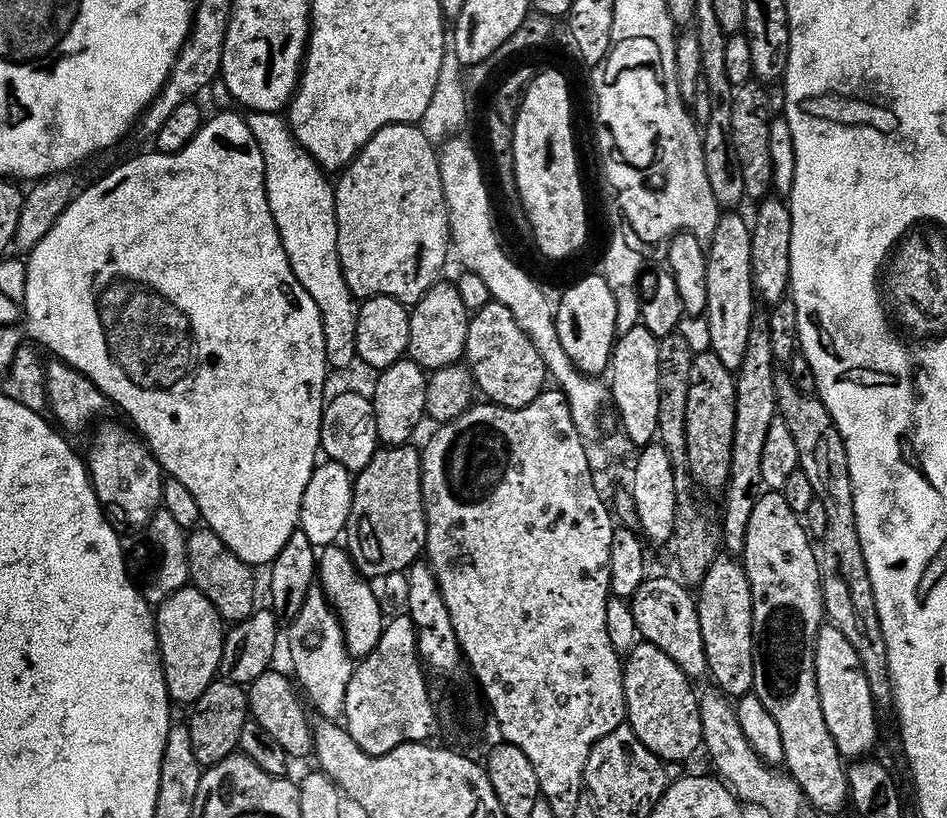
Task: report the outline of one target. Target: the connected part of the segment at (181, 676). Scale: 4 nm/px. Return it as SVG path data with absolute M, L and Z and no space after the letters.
M189 586L180 592L175 592L165 604L159 605L155 617L156 637L160 639L160 658L164 661L164 677L166 678L169 697L177 705L192 703L195 705L204 699L206 690L210 690L210 686L215 684L221 675L226 635L225 621L218 609L195 586Z

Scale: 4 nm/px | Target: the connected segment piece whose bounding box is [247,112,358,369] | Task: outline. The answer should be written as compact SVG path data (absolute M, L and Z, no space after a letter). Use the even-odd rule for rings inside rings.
M252 112L251 115L247 117L247 121L250 126L250 130L254 134L254 138L258 142L258 146L262 150L262 158L264 159L264 189L268 195L270 214L276 223L276 229L280 235L280 241L284 247L284 253L290 262L292 273L296 276L296 281L304 287L306 294L310 294L310 298L314 298L314 302L320 311L320 317L324 323L324 341L326 342L326 354L328 355L329 365L331 365L333 369L348 368L352 363L355 365L358 360L356 355L356 313L358 311L358 304L354 299L351 290L348 289L348 283L344 281L344 272L340 268L340 255L336 250L336 247L338 246L338 226L336 225L336 193L333 185L331 183L328 185L329 177L325 175L316 161L313 160L299 144L297 144L296 138L292 135L291 129L279 115L270 112Z

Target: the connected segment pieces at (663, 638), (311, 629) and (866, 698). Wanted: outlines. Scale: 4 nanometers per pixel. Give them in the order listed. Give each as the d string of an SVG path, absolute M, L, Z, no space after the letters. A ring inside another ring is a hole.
M667 578L649 579L632 597L630 605L636 620L637 633L647 643L662 650L662 654L670 657L685 676L695 678L709 675L708 659L700 629L700 613L693 595L688 590L676 586Z
M312 586L305 594L304 604L298 614L291 617L286 637L293 654L291 671L296 672L306 695L312 699L315 711L327 720L344 720L346 694L354 671L354 660L344 643L344 629L323 587Z
M834 626L821 627L814 645L816 685L822 702L822 714L826 726L841 757L856 762L867 757L876 744L877 701L872 694L868 675L860 667L860 659L854 646Z

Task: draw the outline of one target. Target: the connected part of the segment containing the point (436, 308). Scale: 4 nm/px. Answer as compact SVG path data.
M444 283L433 284L430 291L414 305L410 312L410 336L407 355L410 357L411 363L420 365L421 369L424 370L451 368L459 365L465 359L464 346L468 337L470 314L465 310L456 288L451 283Z

